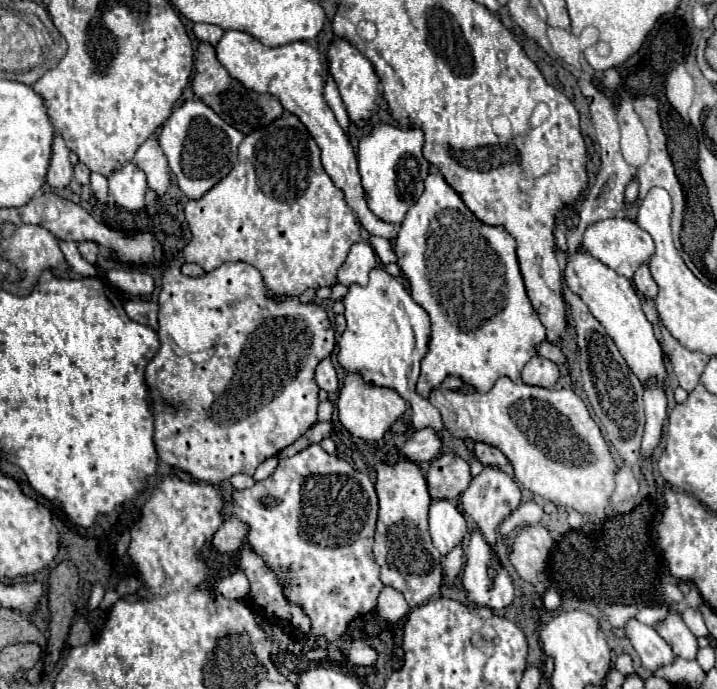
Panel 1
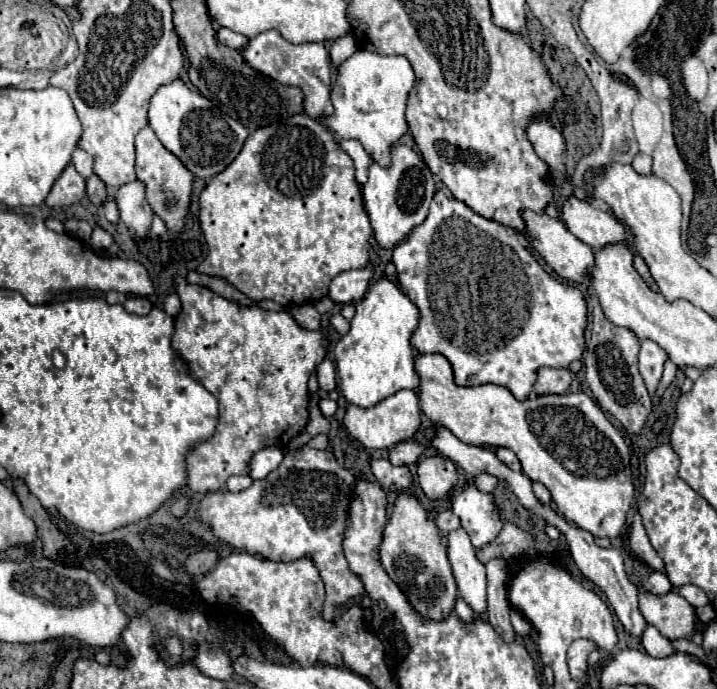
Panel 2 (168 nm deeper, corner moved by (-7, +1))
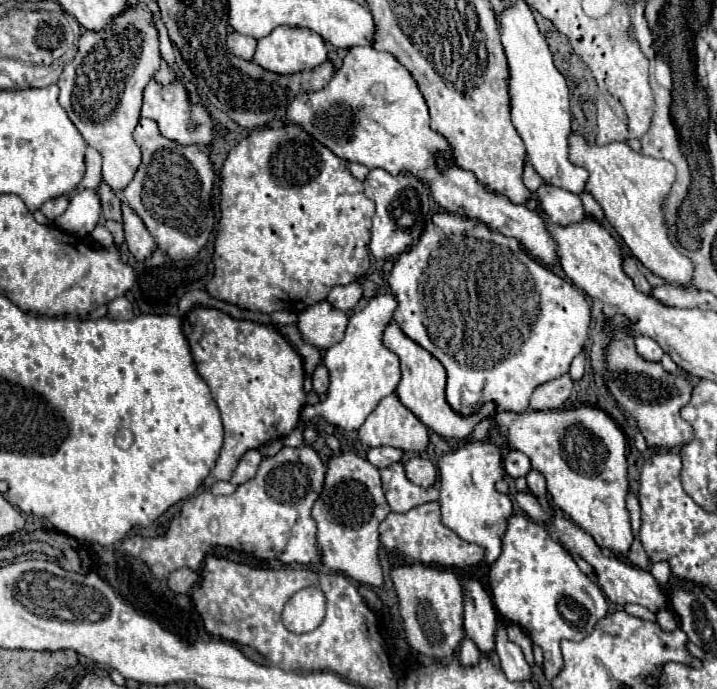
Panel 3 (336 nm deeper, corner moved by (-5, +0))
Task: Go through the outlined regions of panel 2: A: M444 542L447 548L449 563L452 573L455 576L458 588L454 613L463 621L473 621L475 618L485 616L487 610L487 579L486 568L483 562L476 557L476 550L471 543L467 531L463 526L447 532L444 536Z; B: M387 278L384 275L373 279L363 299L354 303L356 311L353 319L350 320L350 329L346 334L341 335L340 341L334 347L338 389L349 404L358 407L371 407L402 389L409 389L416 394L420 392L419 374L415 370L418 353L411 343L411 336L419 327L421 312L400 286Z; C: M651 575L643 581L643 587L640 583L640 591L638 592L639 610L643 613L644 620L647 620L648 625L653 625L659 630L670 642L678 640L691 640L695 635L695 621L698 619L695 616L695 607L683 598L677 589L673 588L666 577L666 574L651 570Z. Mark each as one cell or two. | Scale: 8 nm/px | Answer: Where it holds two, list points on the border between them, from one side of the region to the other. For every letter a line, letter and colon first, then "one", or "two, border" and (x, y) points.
A: two, border (458, 596), (469, 605), (480, 615)
B: one
C: two, border (674, 589), (661, 595), (640, 590)

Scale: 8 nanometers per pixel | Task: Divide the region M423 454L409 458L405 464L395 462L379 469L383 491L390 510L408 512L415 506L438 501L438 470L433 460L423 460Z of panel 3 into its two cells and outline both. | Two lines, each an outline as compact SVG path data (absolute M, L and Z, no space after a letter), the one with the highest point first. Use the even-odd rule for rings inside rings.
M420 454L409 458L403 464L403 469L405 476L407 476L412 484L429 488L429 486L437 484L438 470L436 470L436 465L433 460L429 462L429 460L423 460L423 457L425 456Z
M395 462L387 468L379 469L379 473L387 503L393 512L408 512L415 506L439 499L437 484L429 486L429 488L412 484L405 476L401 462Z

